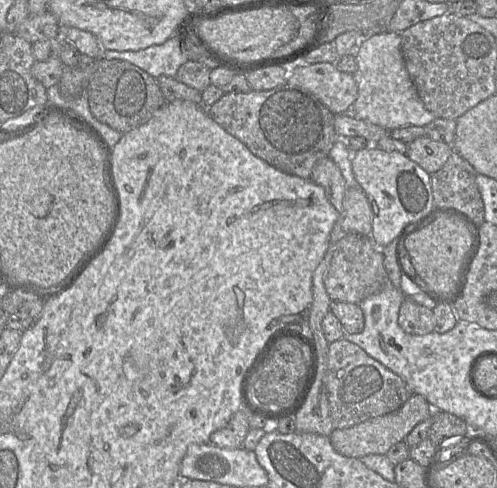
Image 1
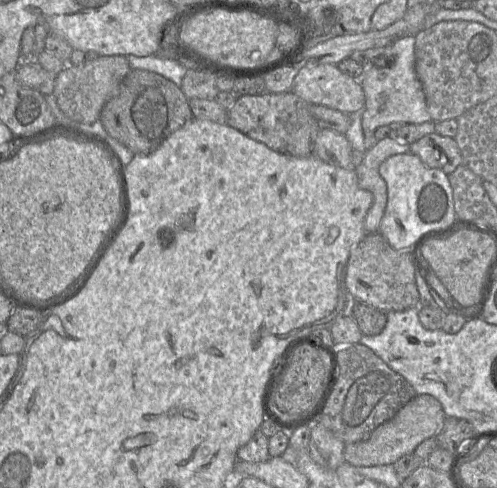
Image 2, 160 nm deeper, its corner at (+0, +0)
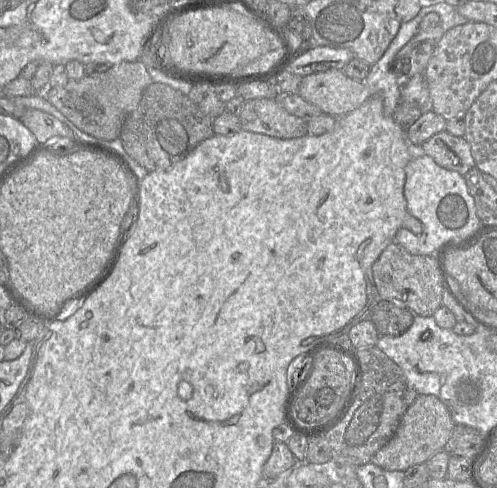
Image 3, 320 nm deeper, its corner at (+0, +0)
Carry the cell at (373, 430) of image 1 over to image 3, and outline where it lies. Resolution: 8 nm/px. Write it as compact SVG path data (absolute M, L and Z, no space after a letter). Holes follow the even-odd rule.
M418 395L402 416L398 428L389 440L372 458L371 462L387 471L405 472L411 466L426 463L436 452L445 449L455 423L447 406L434 395Z

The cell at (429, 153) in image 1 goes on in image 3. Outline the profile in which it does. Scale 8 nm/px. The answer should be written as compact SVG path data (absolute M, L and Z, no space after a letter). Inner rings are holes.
M441 131L423 142L421 148L437 165L462 176L475 167L470 145L462 136Z

